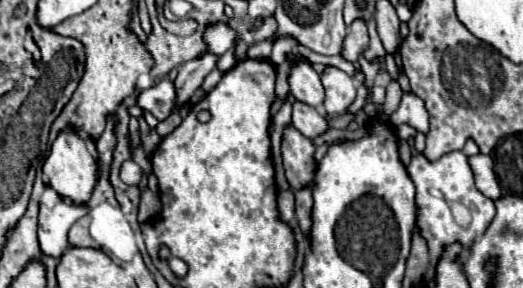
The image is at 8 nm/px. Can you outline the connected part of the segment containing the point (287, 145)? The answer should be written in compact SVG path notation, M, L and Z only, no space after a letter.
M286 127L282 139L282 159L286 169L286 179L294 191L312 187L316 175L316 159L314 159L314 143L306 139L294 127Z

